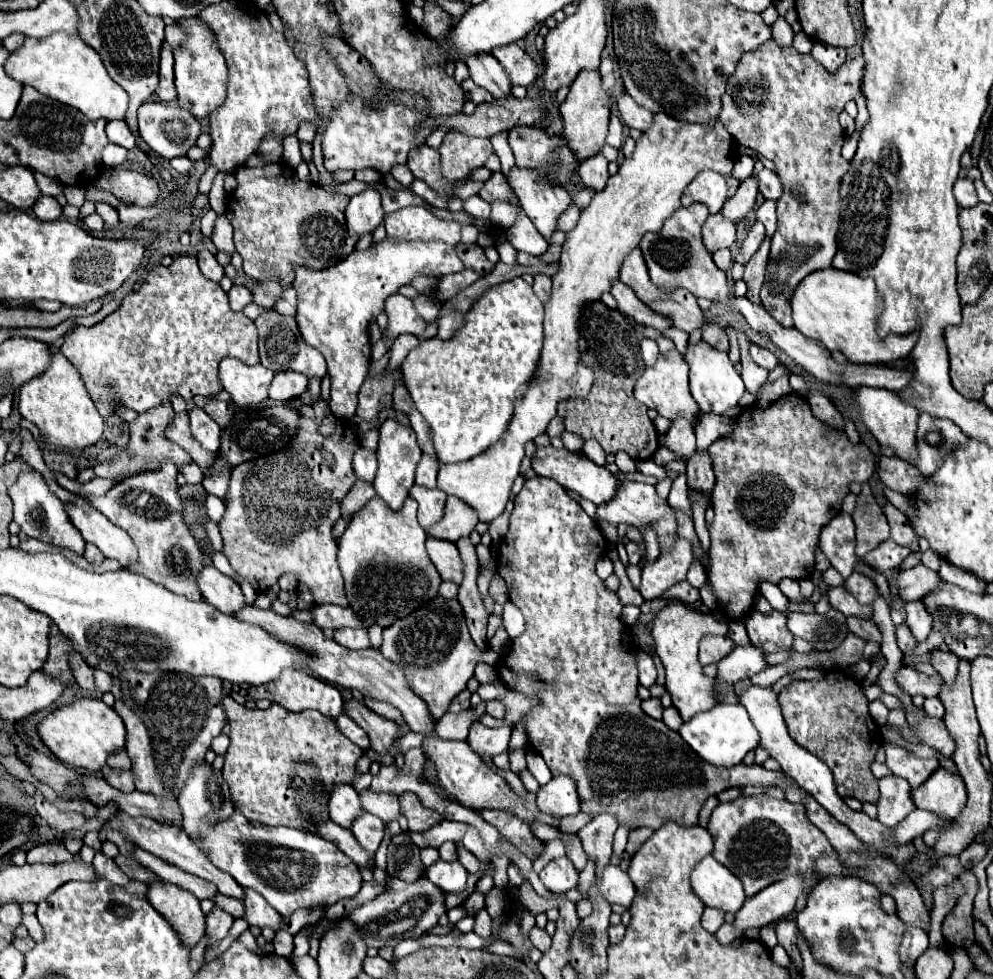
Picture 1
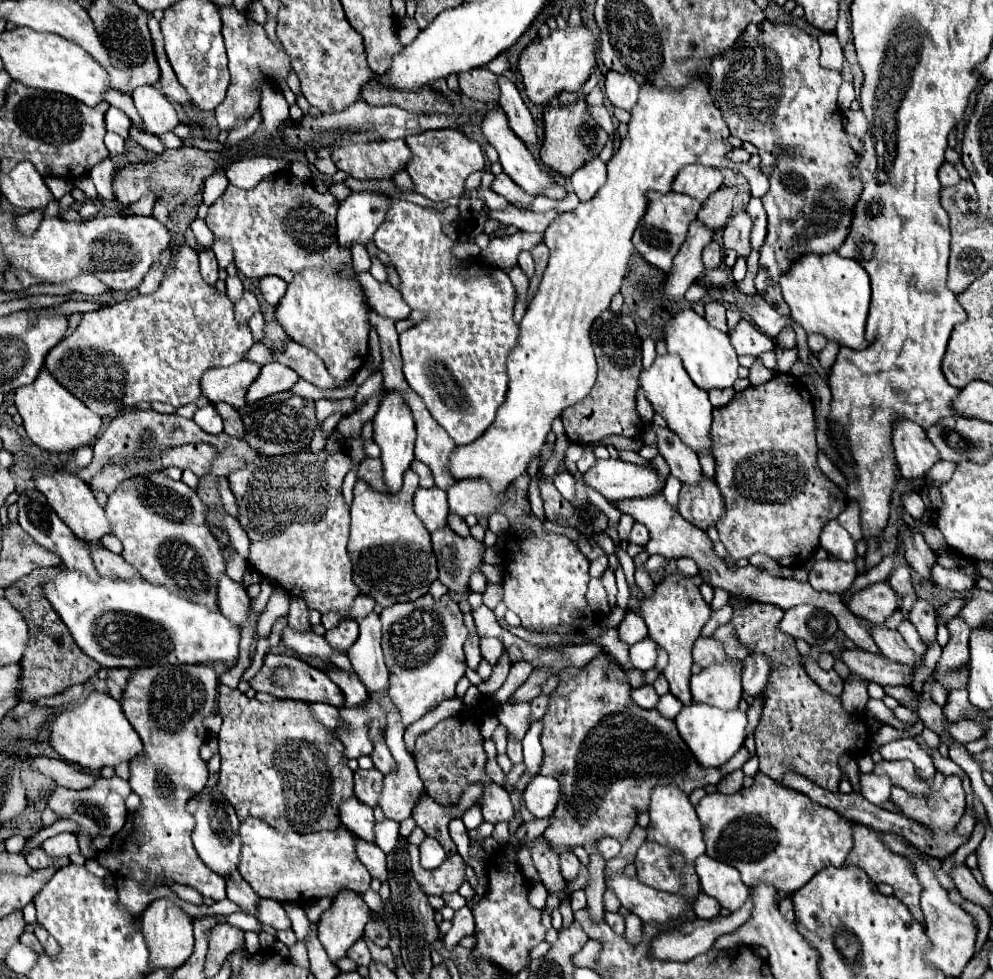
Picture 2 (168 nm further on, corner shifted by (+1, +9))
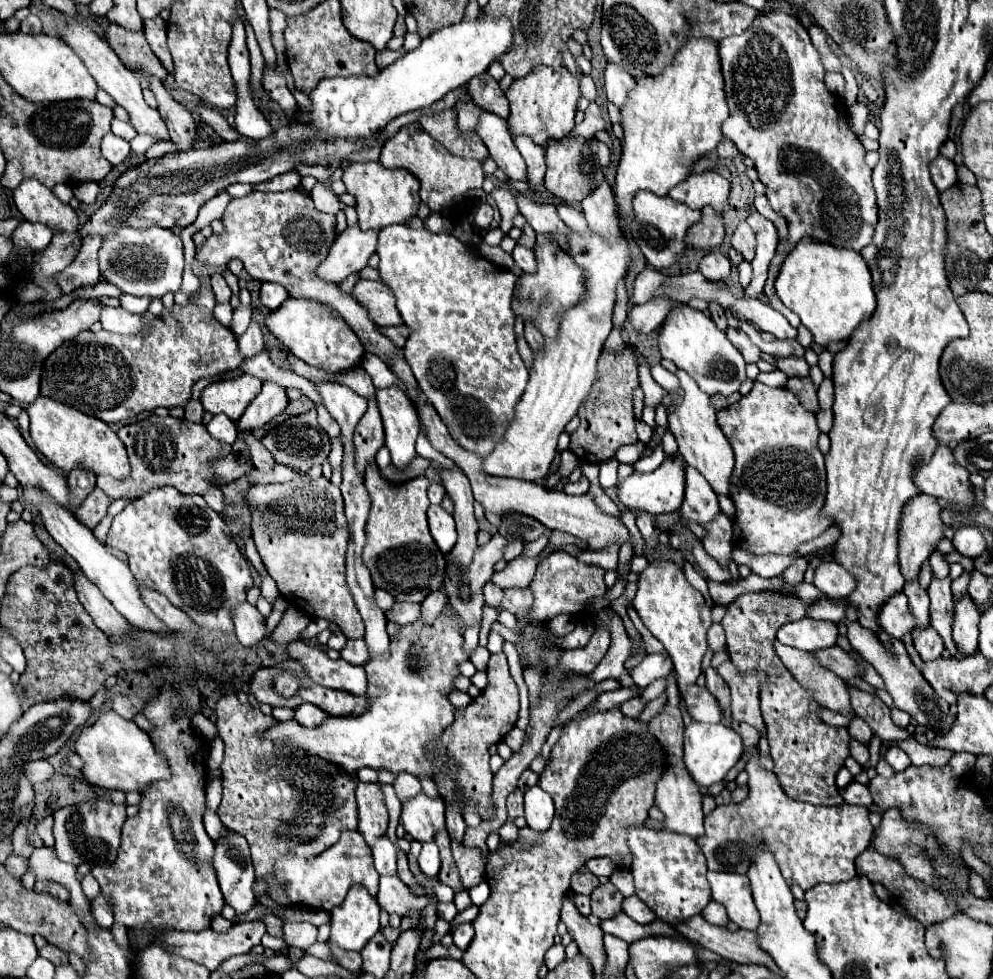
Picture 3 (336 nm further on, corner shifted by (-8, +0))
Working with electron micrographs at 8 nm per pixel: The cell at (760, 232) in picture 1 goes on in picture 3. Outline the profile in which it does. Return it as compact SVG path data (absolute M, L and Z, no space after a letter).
M741 221L739 227L735 229L735 233L731 237L731 247L735 251L739 251L745 257L745 261L753 261L753 255L755 255L755 233L745 221Z

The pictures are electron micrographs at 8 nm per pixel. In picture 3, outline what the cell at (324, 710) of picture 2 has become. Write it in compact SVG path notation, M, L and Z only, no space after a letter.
M305 703L305 705L301 705L301 707L295 709L295 719L297 719L303 727L319 727L325 719L329 719L329 715L327 715L323 709Z

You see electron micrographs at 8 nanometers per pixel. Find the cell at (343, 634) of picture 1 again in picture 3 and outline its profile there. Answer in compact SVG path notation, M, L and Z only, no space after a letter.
M349 639L339 653L341 653L341 659L345 659L347 663L353 663L353 665L367 663L367 645L363 639Z

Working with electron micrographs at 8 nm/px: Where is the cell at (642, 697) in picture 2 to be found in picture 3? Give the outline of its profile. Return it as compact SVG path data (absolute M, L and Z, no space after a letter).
M633 697L633 699L629 699L629 701L625 701L621 705L621 711L627 717L639 717L643 709L645 709L645 701L641 697Z

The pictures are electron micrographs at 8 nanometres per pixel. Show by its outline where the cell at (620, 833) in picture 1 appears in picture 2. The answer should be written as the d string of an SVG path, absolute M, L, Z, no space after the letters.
M602 838L602 840L598 840L598 854L604 860L614 858L618 852L620 852L620 842L618 840L614 840L614 838Z

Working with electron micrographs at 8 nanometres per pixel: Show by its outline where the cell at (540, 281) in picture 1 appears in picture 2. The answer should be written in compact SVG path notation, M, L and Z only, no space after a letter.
M520 252L520 254L518 254L518 266L524 270L524 274L526 274L528 278L534 276L534 260L532 260L530 252Z

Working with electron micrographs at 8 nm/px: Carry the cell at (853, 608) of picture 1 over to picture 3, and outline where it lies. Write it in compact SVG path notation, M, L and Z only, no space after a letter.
M895 593L893 597L889 597L881 605L881 609L877 613L877 621L879 621L879 627L895 639L901 639L905 633L913 631L915 619L909 613L905 593Z

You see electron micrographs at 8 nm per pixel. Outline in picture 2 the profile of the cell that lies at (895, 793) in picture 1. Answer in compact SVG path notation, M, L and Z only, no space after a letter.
M860 774L860 792L862 796L876 804L882 806L884 802L890 800L890 780L886 776L876 776L876 774Z

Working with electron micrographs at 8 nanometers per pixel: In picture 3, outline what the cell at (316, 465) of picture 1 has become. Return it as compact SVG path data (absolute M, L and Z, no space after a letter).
M297 473L289 483L253 485L247 491L247 503L253 517L253 541L281 597L299 609L305 605L309 617L337 623L347 639L361 639L365 627L345 577L349 527L341 489L323 475L313 479L307 473Z

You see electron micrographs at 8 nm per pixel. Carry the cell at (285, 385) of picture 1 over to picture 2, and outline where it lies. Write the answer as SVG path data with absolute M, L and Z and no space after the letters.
M278 362L266 364L266 366L262 366L258 380L254 380L254 384L250 384L250 392L246 394L246 404L262 400L270 394L290 390L296 380L298 380L298 374L294 374L290 368L286 368Z

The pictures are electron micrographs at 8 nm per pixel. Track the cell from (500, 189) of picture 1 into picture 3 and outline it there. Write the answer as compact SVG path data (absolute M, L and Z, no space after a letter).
M517 193L517 207L519 213L527 219L527 223L537 231L537 233L567 233L569 227L557 217L555 205L551 203L535 203L533 199Z

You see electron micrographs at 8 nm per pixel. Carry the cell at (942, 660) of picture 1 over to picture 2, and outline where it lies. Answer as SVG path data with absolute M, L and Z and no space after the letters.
M918 598L912 604L908 612L908 620L916 626L924 644L932 644L936 640L936 610L926 600Z

